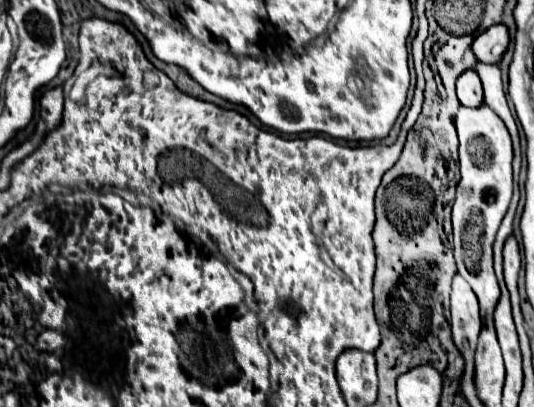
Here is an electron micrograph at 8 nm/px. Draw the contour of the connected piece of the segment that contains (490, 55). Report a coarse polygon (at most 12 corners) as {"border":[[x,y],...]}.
{"border":[[492,25],[472,43],[476,59],[500,63],[510,45],[508,27]]}

